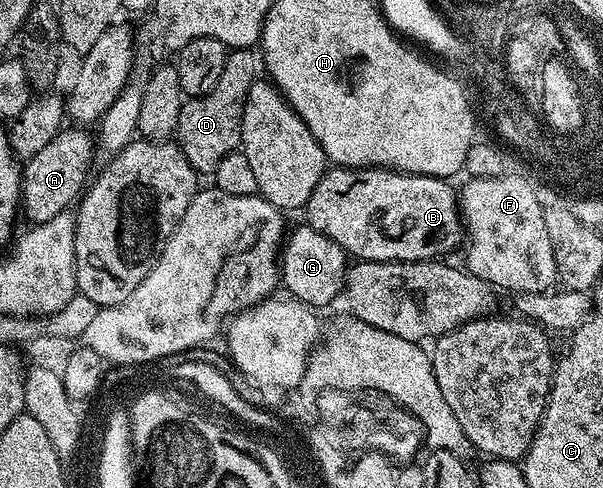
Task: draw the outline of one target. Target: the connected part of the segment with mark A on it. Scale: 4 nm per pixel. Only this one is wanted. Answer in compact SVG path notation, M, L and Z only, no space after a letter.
M69 127L61 128L59 133L54 135L54 139L50 139L50 143L46 143L46 147L42 147L42 151L38 151L38 155L34 155L29 159L29 161L23 166L22 169L22 180L20 183L20 192L22 194L22 213L23 216L26 218L29 217L29 222L32 223L39 223L41 221L49 221L50 219L54 219L54 215L58 215L59 213L65 212L69 208L68 205L71 203L72 200L75 202L77 198L81 196L85 192L86 186L89 184L90 176L88 177L88 168L92 165L92 156L97 156L98 153L98 145L97 142L94 140L93 134L92 137L87 128L84 127L71 127L72 129L68 129Z

